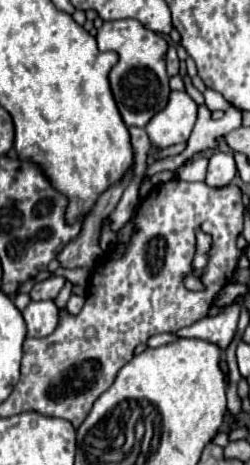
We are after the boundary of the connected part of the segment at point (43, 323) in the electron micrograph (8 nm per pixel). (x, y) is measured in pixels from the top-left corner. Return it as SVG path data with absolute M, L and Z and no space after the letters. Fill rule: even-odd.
M31 301L23 309L27 337L47 337L57 327L57 305L49 301Z

